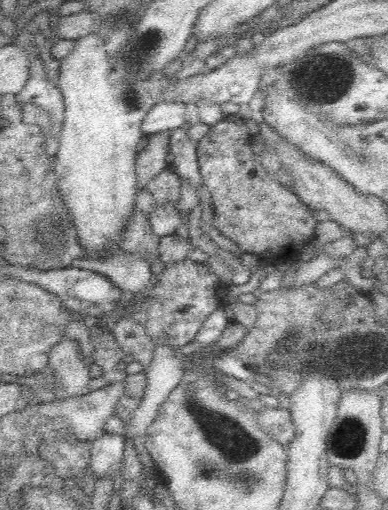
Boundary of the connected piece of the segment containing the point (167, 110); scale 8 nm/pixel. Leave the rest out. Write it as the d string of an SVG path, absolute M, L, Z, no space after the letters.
M176 100L156 102L142 120L142 135L150 136L160 131L174 131L186 125L185 114L189 107Z

